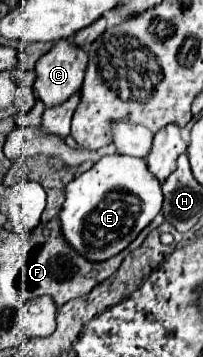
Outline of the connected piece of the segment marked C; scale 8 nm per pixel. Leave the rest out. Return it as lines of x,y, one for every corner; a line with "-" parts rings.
60,40
54,48
36,62
34,94
46,106
54,108
80,92
88,56
68,40

